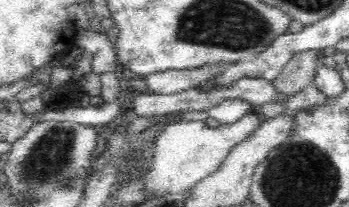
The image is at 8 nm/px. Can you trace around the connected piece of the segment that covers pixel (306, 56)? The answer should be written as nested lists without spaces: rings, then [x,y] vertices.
[[[315,49],[294,53],[286,61],[280,75],[273,79],[276,89],[284,93],[296,93],[307,85],[315,85],[316,68],[321,59],[321,51]]]

